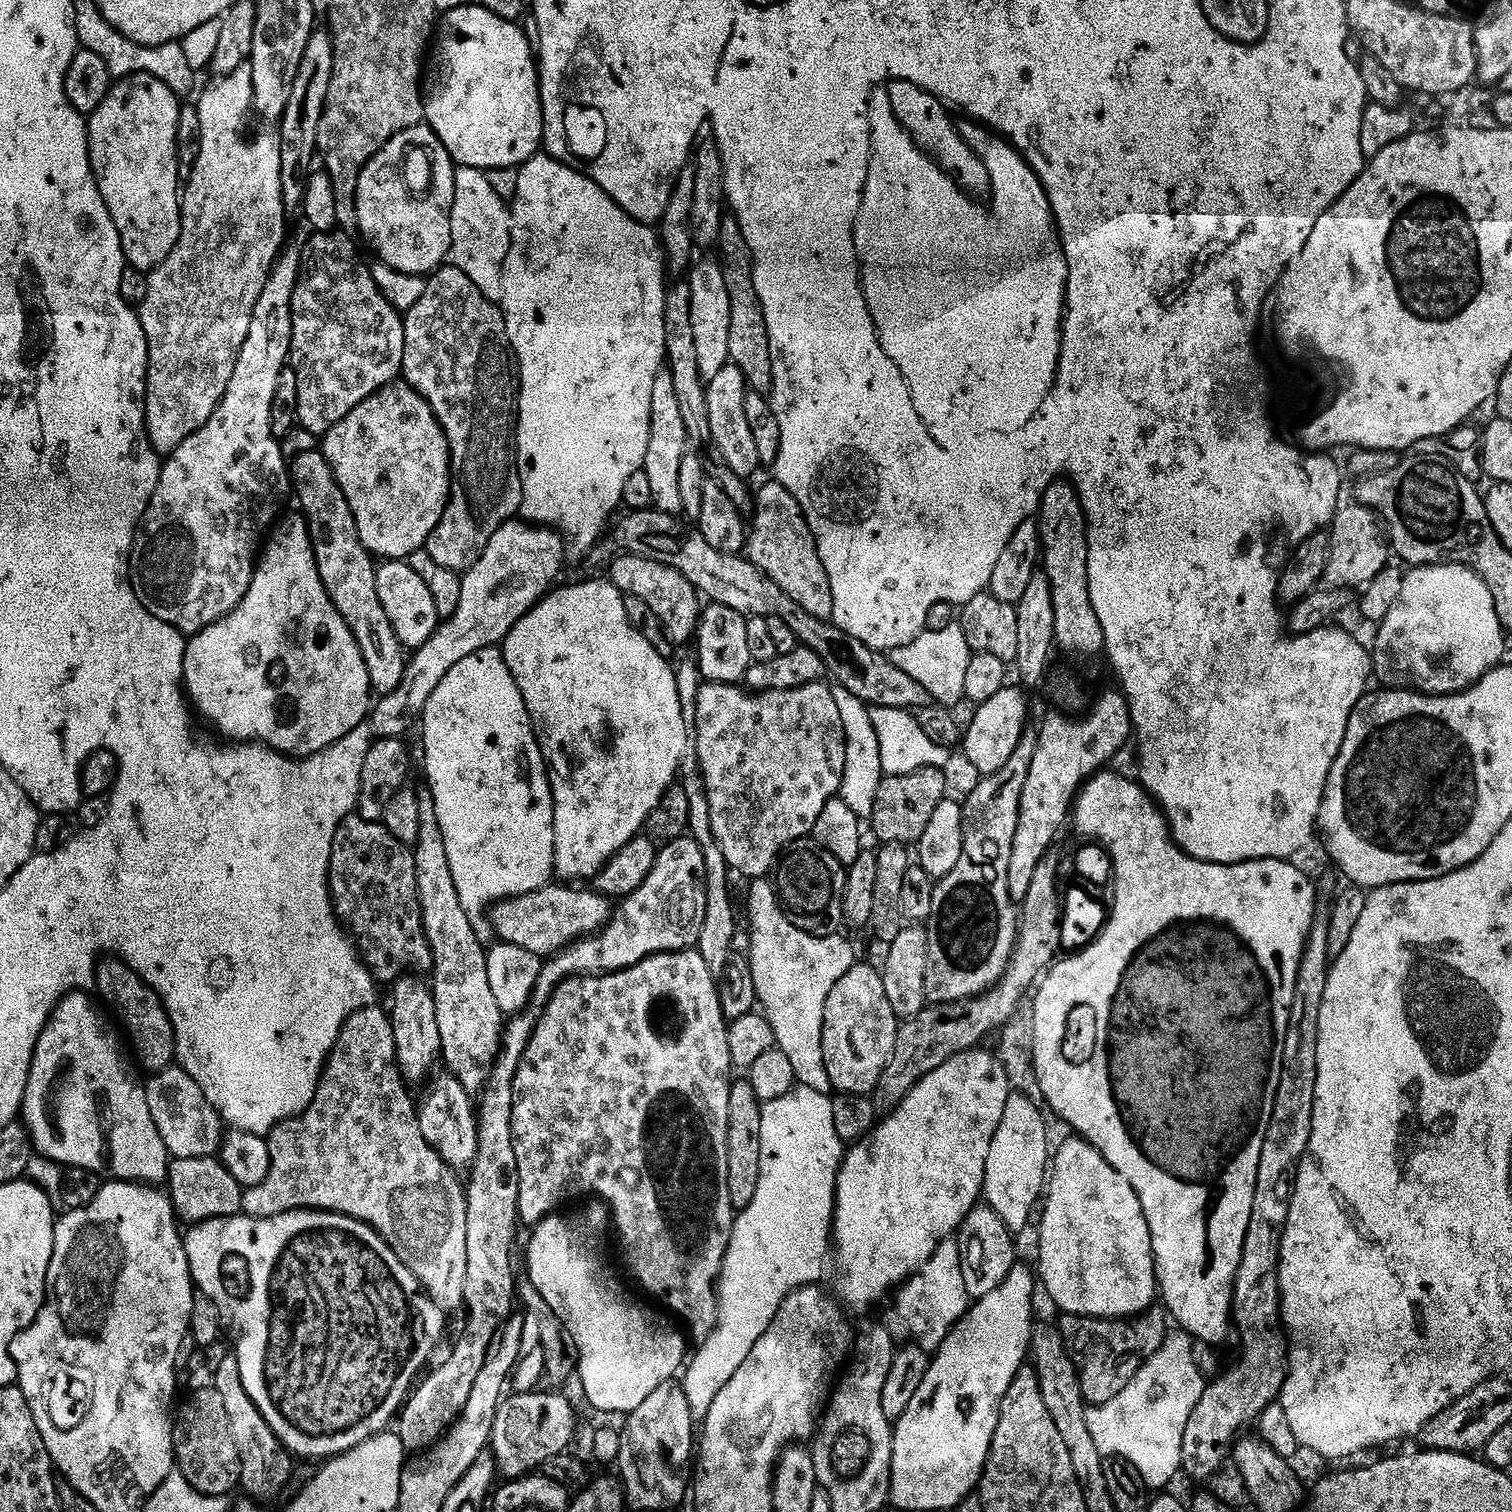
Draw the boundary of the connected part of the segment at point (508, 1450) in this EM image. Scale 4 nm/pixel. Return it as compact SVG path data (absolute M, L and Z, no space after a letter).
M542 1391L517 1392L500 1401L490 1451L496 1460L497 1473L505 1481L535 1473L548 1459L567 1453L570 1446L578 1415L566 1397Z

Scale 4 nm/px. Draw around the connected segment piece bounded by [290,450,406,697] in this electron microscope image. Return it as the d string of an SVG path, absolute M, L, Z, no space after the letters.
M313 450L295 457L290 464L290 480L296 483L299 511L310 530L322 586L326 586L326 594L330 594L338 614L342 614L362 650L373 693L377 697L389 696L405 683L406 649L398 642L398 634L394 634L394 626L390 626L382 602L378 602L377 565L372 553L365 550L358 538L358 526L350 502L346 494L342 494L323 451Z

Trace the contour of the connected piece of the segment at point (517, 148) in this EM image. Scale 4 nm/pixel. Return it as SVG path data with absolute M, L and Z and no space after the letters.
M467 2L456 9L445 11L439 17L438 27L434 32L434 43L430 48L430 59L426 64L426 79L422 84L422 95L424 98L424 120L432 128L434 134L441 140L442 146L449 152L449 156L456 166L462 168L478 168L487 170L489 168L514 168L519 169L531 156L541 151L544 139L544 111L540 101L540 73L538 71L538 60L534 55L534 44L528 41L526 33L520 29L519 23L498 18L498 14L490 14L490 10L482 10L474 2Z

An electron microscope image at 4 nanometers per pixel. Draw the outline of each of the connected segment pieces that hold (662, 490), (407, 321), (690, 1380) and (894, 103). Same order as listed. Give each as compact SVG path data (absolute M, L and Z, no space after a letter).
M663 368L655 376L653 397L651 399L650 444L647 446L643 472L649 475L650 492L653 507L662 513L677 515L680 512L682 498L679 497L679 467L682 458L688 455L688 435L678 398L675 397L674 378Z
M451 266L437 268L427 281L422 298L418 298L404 316L406 346L402 376L434 410L452 455L452 492L448 495L442 522L438 522L434 534L430 534L426 550L438 566L463 574L482 558L496 531L520 510L522 478L516 461L518 380L514 375L514 357L499 303L488 300L462 270Z
M797 1086L790 1090L790 1094L782 1094L782 1098L774 1098L764 1104L764 1109L762 1110L762 1170L758 1174L758 1191L754 1193L754 1202L750 1202L750 1206L739 1209L732 1225L730 1246L726 1250L726 1258L724 1259L724 1265L720 1271L720 1279L718 1281L720 1305L716 1315L716 1329L711 1334L703 1337L701 1344L704 1345L701 1346L700 1353L696 1356L696 1361L692 1365L690 1365L691 1363L687 1365L687 1368L689 1367L688 1373L686 1373L687 1368L683 1373L683 1376L685 1376L682 1378L682 1385L688 1400L688 1406L690 1406L693 1421L703 1421L704 1417L709 1414L714 1398L722 1392L726 1385L731 1384L740 1375L744 1365L748 1363L749 1358L757 1351L758 1345L763 1341L770 1322L774 1322L774 1314L778 1314L784 1297L789 1296L791 1292L799 1288L815 1285L824 1276L824 1259L830 1256L830 1245L834 1240L836 1183L838 1182L840 1166L844 1163L846 1151L845 1141L840 1140L838 1138L838 1130L834 1130L834 1106L832 1101L833 1097L829 1093Z
M905 79L887 81L884 86L890 99L891 109L899 124L911 134L913 140L935 161L944 172L969 194L987 193L991 187L991 176L983 160L975 154L959 132L956 122L950 118L944 102L928 91Z

